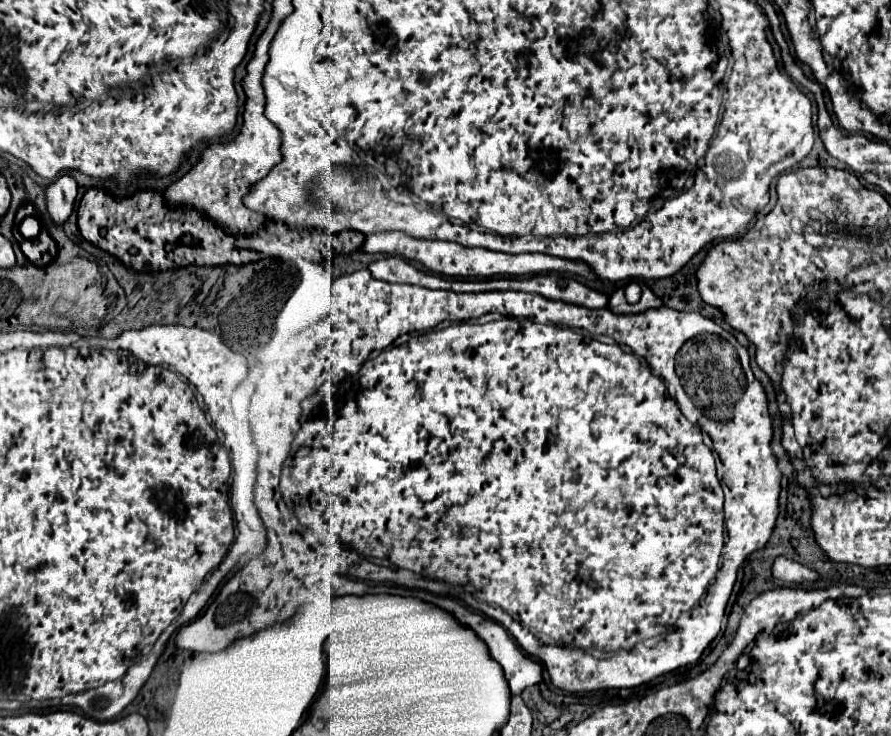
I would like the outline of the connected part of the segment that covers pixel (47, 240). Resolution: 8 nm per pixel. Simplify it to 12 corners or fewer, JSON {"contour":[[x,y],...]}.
{"contour":[[15,220],[13,236],[35,266],[47,266],[57,256],[57,244],[47,230],[25,240]]}

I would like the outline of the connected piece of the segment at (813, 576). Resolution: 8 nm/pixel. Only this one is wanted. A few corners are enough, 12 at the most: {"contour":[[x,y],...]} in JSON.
{"contour":[[775,560],[773,576],[787,584],[813,584],[815,570],[787,560]]}

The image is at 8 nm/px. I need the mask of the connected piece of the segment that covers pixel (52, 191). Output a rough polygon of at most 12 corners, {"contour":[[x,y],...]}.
{"contour":[[65,174],[47,186],[47,210],[63,226],[77,196],[77,182]]}

